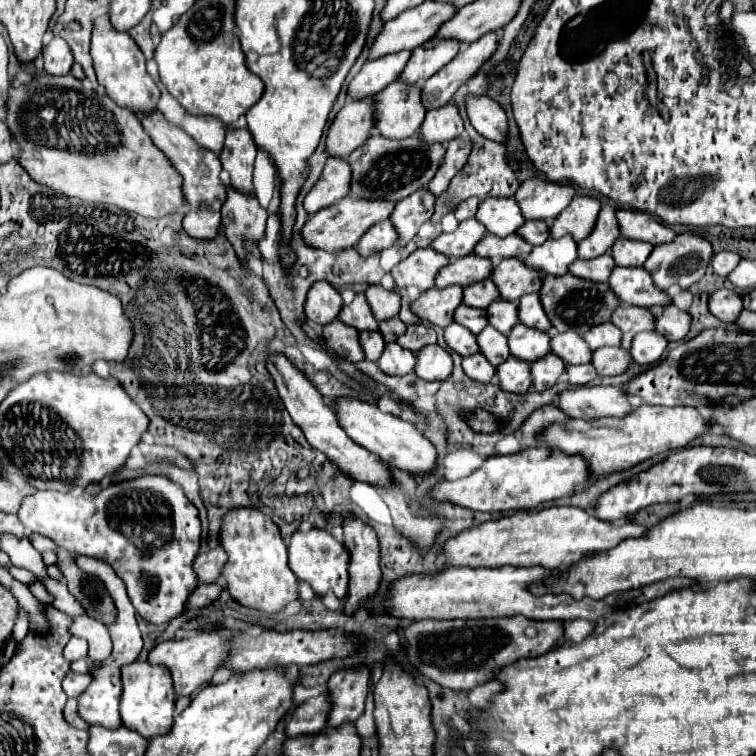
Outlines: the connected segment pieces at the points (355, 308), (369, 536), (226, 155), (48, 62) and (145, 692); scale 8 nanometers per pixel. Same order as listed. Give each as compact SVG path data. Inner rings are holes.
M357 293L353 303L351 305L345 305L337 317L339 321L343 321L345 325L351 325L355 327L357 331L365 331L365 329L377 329L379 323L375 321L367 301L365 301L365 295L363 293Z
M349 515L341 523L343 527L343 543L351 553L349 563L349 599L345 605L345 613L353 615L359 609L363 597L373 595L379 589L381 569L379 569L379 541L375 529L359 519L357 515Z
M229 129L225 137L225 149L219 159L223 169L229 173L229 183L243 193L253 191L253 163L255 163L255 141L249 129Z
M53 37L43 49L45 71L49 75L67 75L71 69L71 49L61 37Z
M135 661L131 665L125 665L121 677L123 677L123 697L121 697L123 725L137 731L143 737L169 733L173 723L173 707L177 699L169 669L165 665L153 665L149 661Z

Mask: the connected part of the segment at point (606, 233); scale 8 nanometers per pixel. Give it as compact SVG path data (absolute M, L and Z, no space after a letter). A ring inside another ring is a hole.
M603 205L597 225L585 241L577 243L577 255L579 259L595 259L611 249L611 245L619 239L619 229L617 229L617 217L615 217L615 207L613 205Z

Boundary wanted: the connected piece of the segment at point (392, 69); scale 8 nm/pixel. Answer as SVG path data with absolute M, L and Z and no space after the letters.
M409 51L391 53L377 61L367 61L363 69L355 75L355 79L349 83L347 97L351 99L373 97L373 93L379 93L389 83L397 81L397 73L401 73L405 61L409 61Z

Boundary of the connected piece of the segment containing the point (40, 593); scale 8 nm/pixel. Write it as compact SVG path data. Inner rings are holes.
M33 581L33 583L29 585L29 591L31 591L39 601L43 601L43 603L51 603L51 601L53 601L53 597L45 591L45 587L43 587L41 581Z

